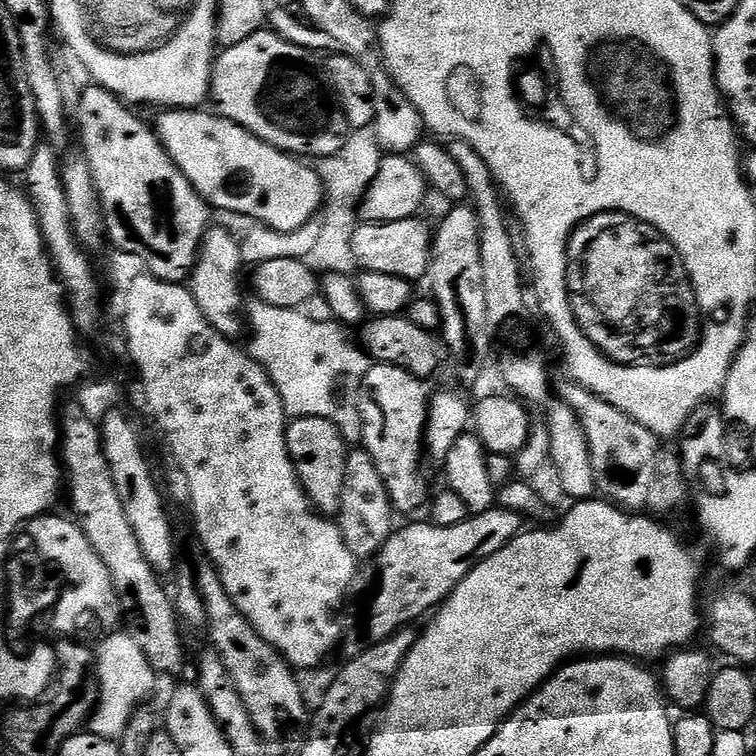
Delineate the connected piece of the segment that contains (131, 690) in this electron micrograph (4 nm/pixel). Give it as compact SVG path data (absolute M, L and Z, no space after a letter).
M117 630L105 637L98 646L98 687L100 699L88 723L88 730L98 737L119 741L138 705L150 700L158 674L146 658L135 635Z

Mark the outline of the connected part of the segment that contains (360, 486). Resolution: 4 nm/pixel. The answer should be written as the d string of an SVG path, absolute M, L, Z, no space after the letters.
M356 446L346 458L346 479L342 481L342 506L338 513L340 533L346 542L346 550L358 562L375 561L376 555L386 546L394 531L392 499L382 482L382 474L363 446Z

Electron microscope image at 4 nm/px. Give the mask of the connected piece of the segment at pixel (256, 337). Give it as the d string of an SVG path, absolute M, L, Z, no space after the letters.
M252 302L246 308L248 314L248 323L250 325L250 336L252 332L252 348L250 347L250 355L257 364L264 367L268 377L272 379L272 385L278 390L278 394L282 398L282 406L284 407L284 415L288 418L326 418L326 422L334 422L334 426L338 426L338 430L344 435L345 441L349 445L356 446L363 441L362 434L362 418L360 417L360 387L366 378L370 367L370 357L359 343L356 344L348 337L349 329L345 325L337 322L335 319L315 320L312 316L307 316L307 311L297 310L294 308L279 308L278 306L270 306L269 304L261 304Z

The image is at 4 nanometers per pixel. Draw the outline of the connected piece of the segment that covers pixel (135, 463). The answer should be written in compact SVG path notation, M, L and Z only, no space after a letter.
M120 410L112 411L102 421L104 453L110 462L110 474L114 474L114 487L118 489L118 498L126 509L126 518L134 526L134 538L146 554L146 562L155 568L157 573L165 574L176 564L176 536L172 533L172 520L168 517L168 508L164 505L164 496L152 477L152 468L148 465L148 456L140 445L140 436L136 428L123 416Z

